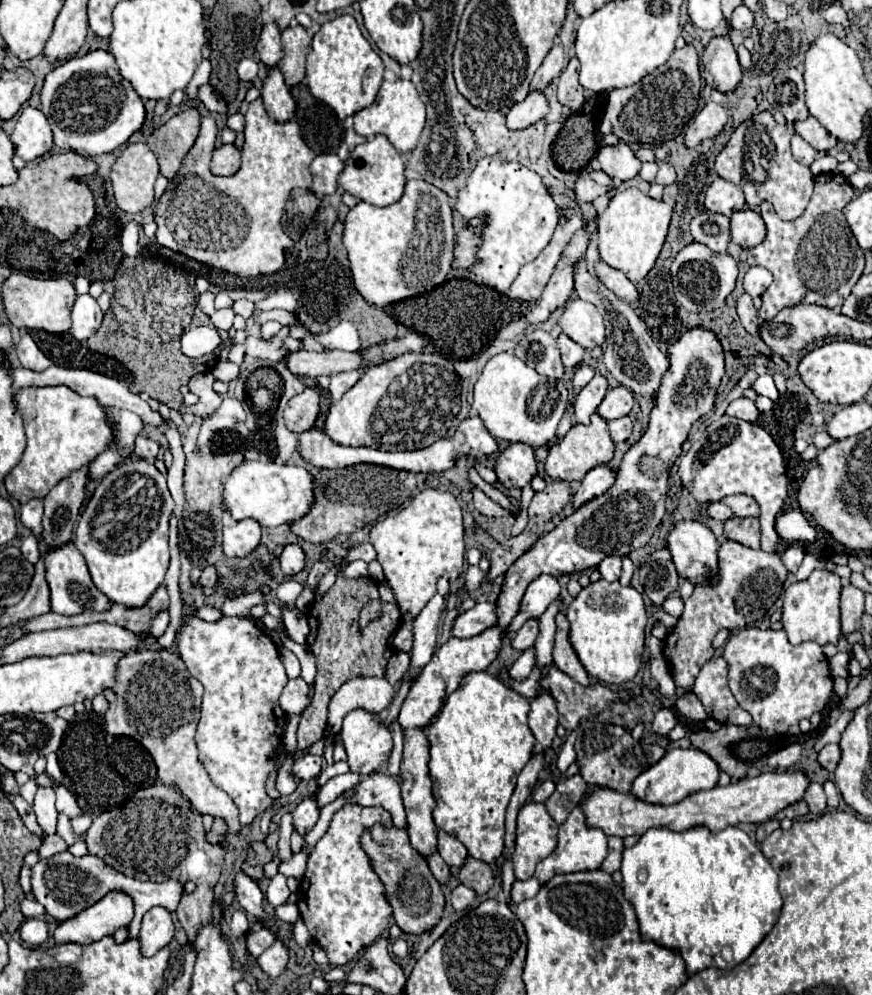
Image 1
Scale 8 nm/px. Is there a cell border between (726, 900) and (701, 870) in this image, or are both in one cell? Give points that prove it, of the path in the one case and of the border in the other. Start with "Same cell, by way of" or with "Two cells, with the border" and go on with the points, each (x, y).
Same cell, by way of (716, 881)

